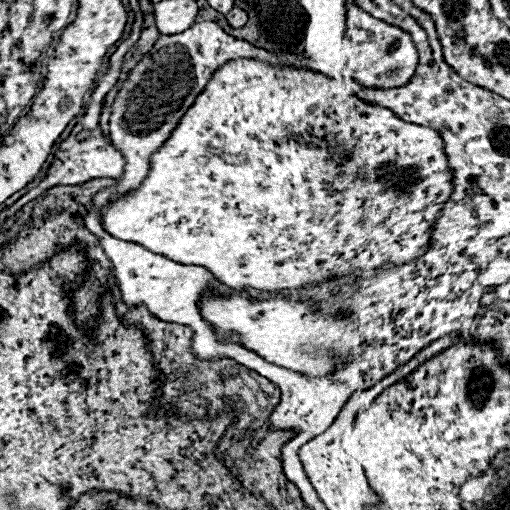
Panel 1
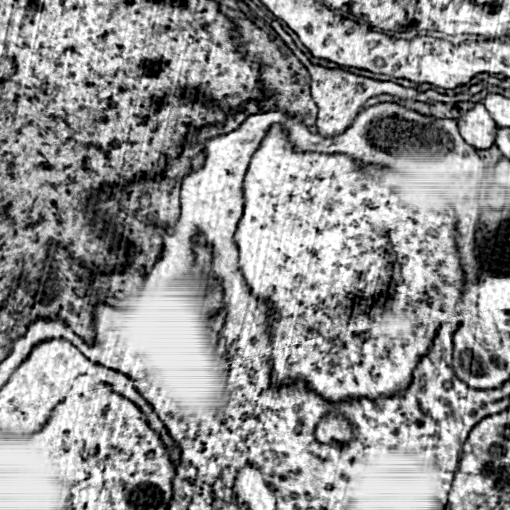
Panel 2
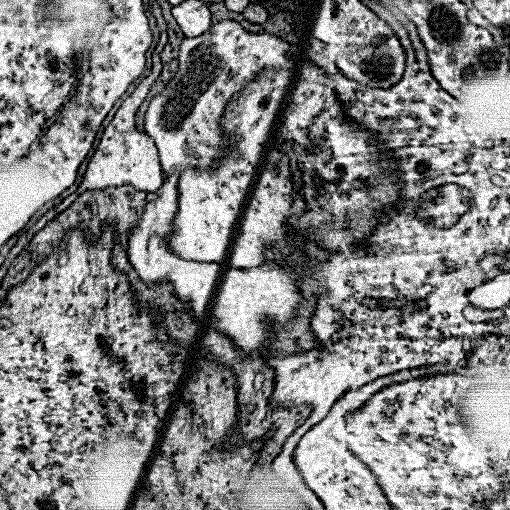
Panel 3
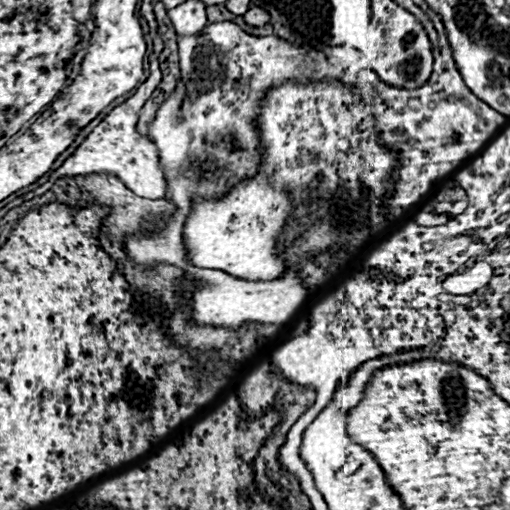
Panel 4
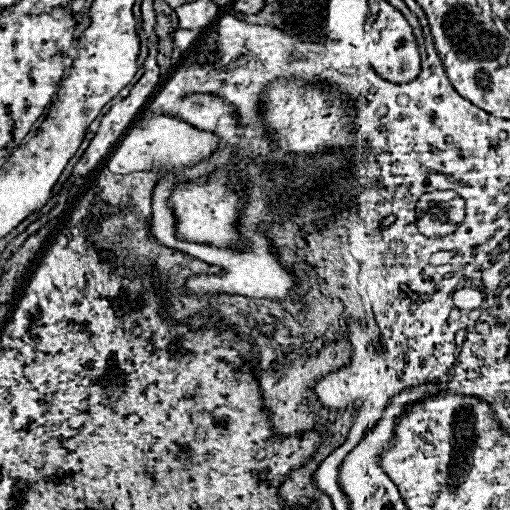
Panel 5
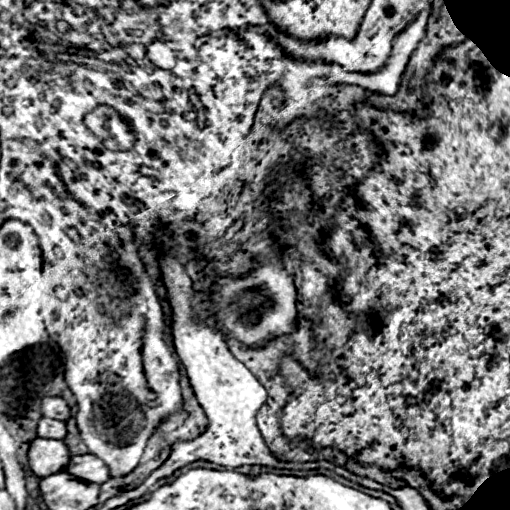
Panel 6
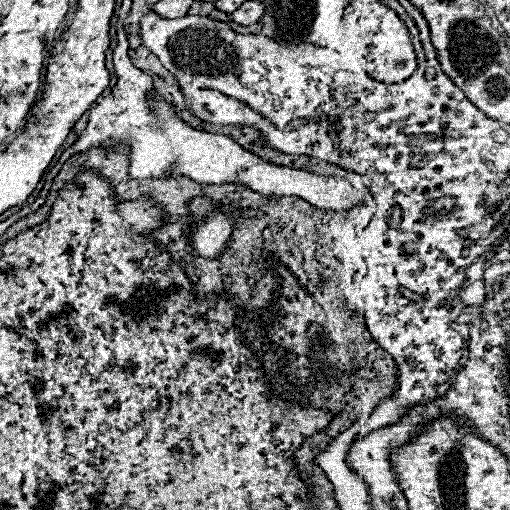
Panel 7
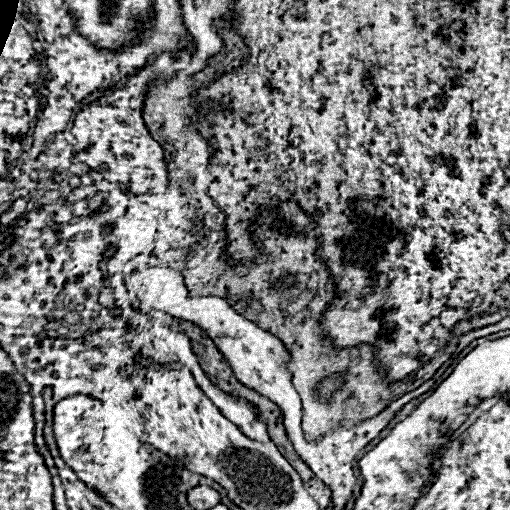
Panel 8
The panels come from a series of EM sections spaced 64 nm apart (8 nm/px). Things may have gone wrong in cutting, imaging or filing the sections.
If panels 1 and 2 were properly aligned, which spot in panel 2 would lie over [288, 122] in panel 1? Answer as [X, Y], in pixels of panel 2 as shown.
[413, 257]

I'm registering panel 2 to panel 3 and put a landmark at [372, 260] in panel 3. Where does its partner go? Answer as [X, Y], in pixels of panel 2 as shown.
[272, 371]

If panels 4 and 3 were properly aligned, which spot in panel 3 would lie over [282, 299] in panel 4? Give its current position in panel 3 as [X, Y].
[252, 283]

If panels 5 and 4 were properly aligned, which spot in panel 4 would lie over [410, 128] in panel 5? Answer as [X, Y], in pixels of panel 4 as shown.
[424, 139]

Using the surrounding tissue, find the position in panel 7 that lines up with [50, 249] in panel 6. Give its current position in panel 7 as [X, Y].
[375, 88]

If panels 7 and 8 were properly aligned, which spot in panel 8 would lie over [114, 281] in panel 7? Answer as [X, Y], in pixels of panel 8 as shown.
[401, 257]

